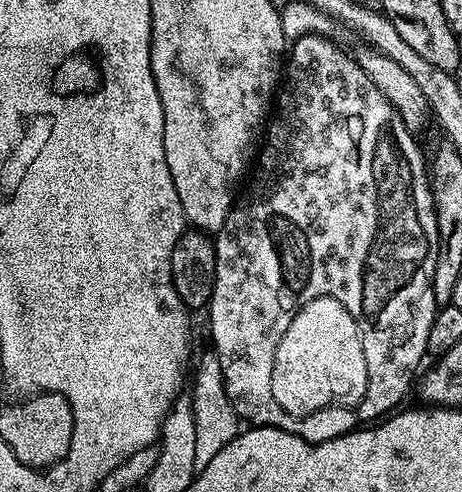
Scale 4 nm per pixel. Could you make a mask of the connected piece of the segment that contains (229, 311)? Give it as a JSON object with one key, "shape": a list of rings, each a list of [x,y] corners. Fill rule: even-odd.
{"shape":[[[307,35],[296,40],[289,49],[289,58],[285,63],[285,78],[281,83],[281,90],[277,95],[277,106],[273,111],[273,118],[265,128],[265,142],[257,155],[259,168],[255,171],[255,180],[247,192],[238,196],[237,202],[232,206],[225,225],[214,236],[215,244],[215,288],[211,294],[209,312],[211,311],[211,339],[213,350],[220,359],[221,373],[224,377],[224,387],[228,399],[232,403],[240,420],[257,427],[276,427],[294,435],[300,435],[308,443],[314,445],[323,439],[336,439],[344,434],[345,426],[339,419],[332,423],[323,423],[319,431],[311,427],[312,420],[307,417],[299,418],[289,414],[273,397],[273,361],[277,357],[277,345],[281,345],[281,337],[285,337],[285,329],[293,321],[293,317],[311,299],[322,295],[331,295],[341,305],[349,309],[349,313],[357,321],[363,334],[365,345],[365,361],[367,362],[367,392],[363,402],[358,404],[357,411],[364,415],[364,420],[375,421],[386,416],[394,406],[402,404],[406,395],[413,391],[413,384],[417,379],[417,372],[424,366],[423,359],[427,355],[427,342],[429,341],[429,325],[435,320],[435,298],[431,292],[433,269],[437,265],[437,217],[431,196],[431,181],[429,167],[425,162],[425,151],[419,148],[419,143],[414,139],[413,131],[404,121],[398,107],[394,107],[369,81],[369,73],[361,69],[361,65],[350,54],[342,51],[338,42],[332,41],[325,35]]]}

